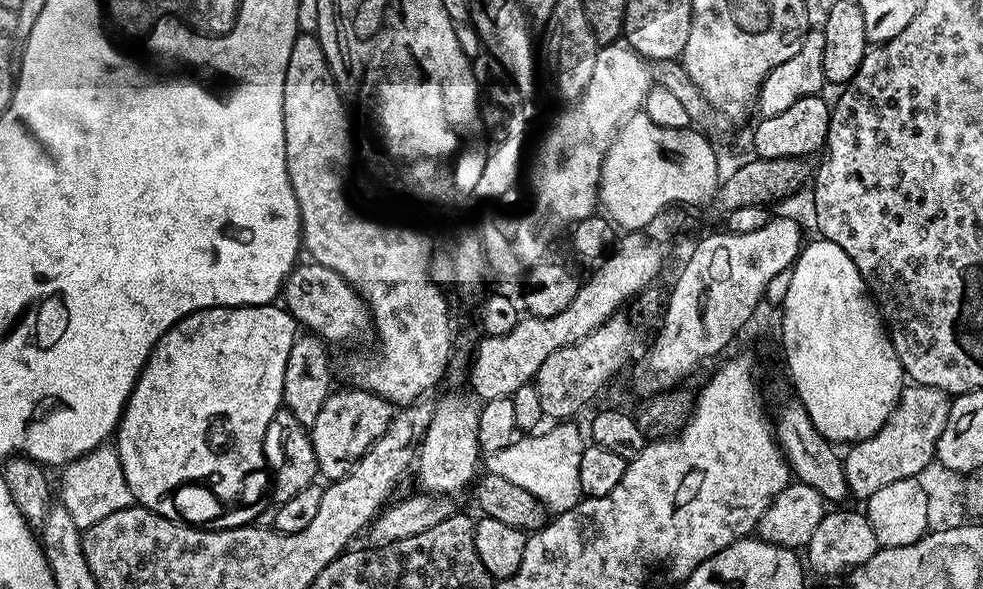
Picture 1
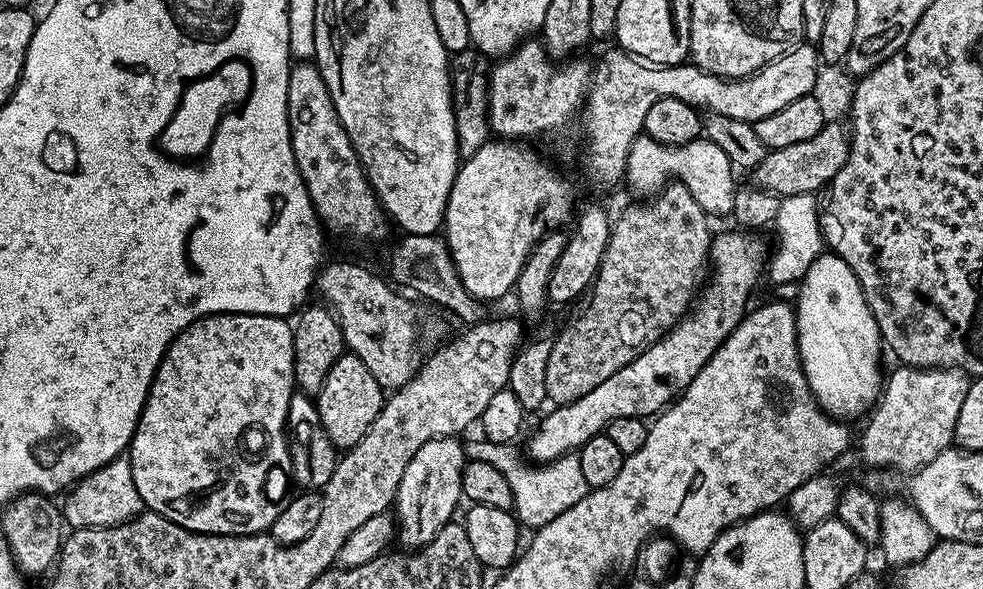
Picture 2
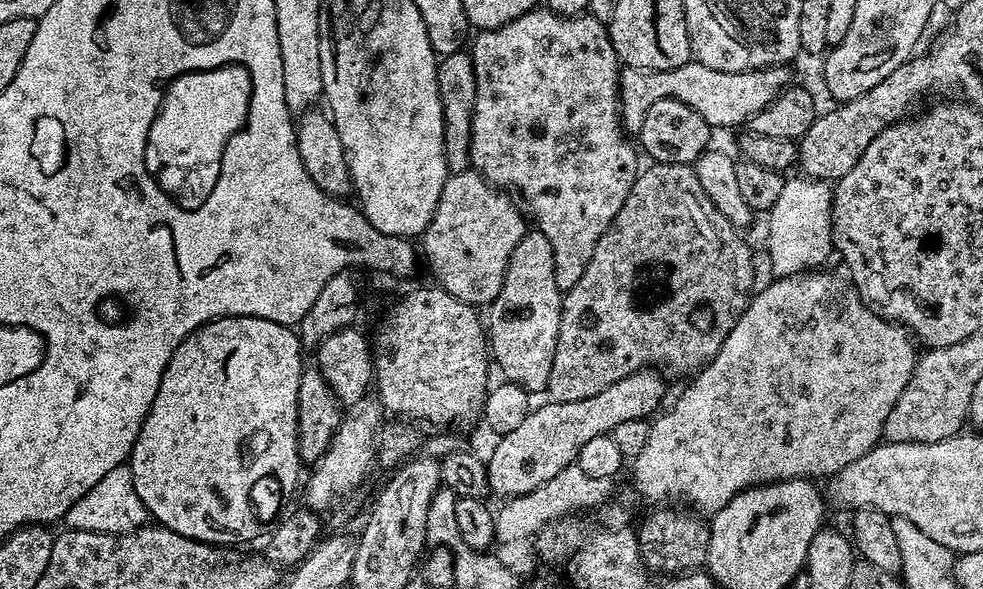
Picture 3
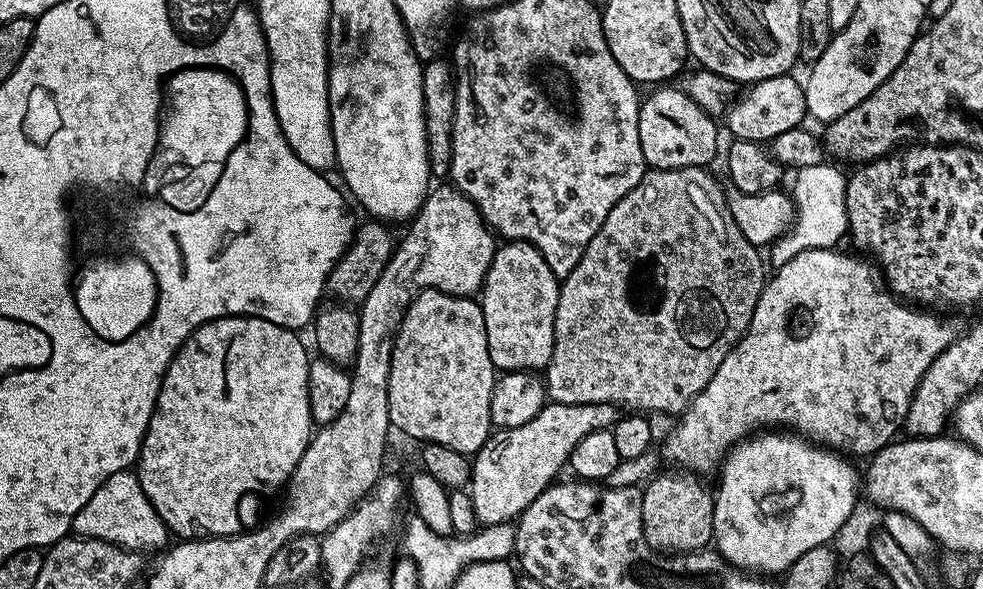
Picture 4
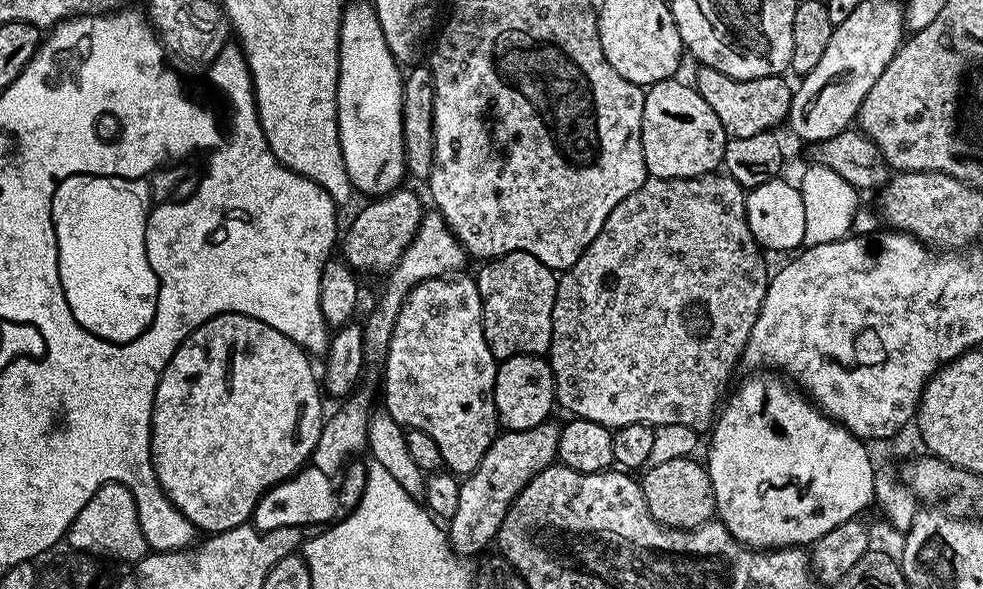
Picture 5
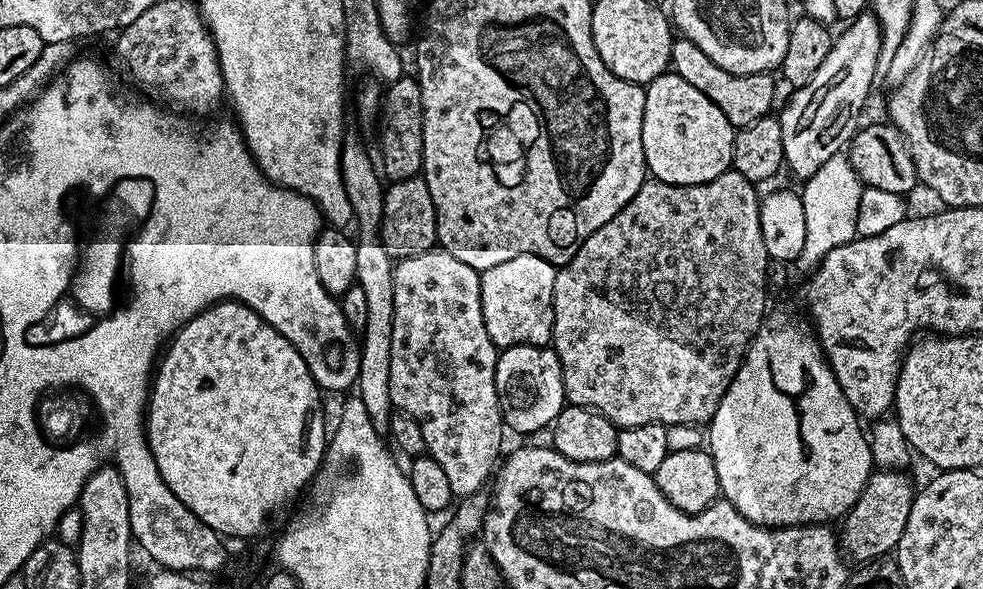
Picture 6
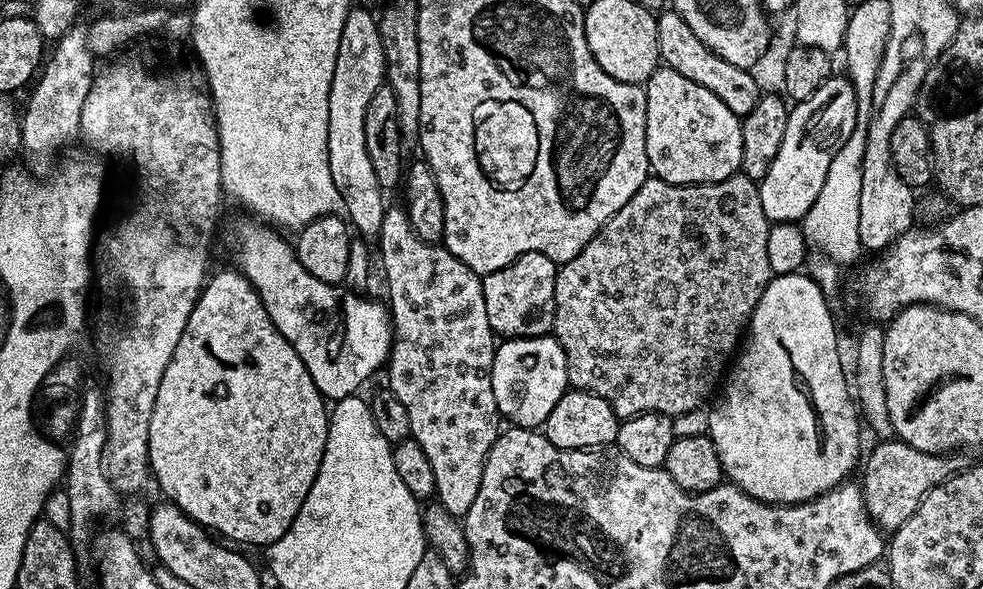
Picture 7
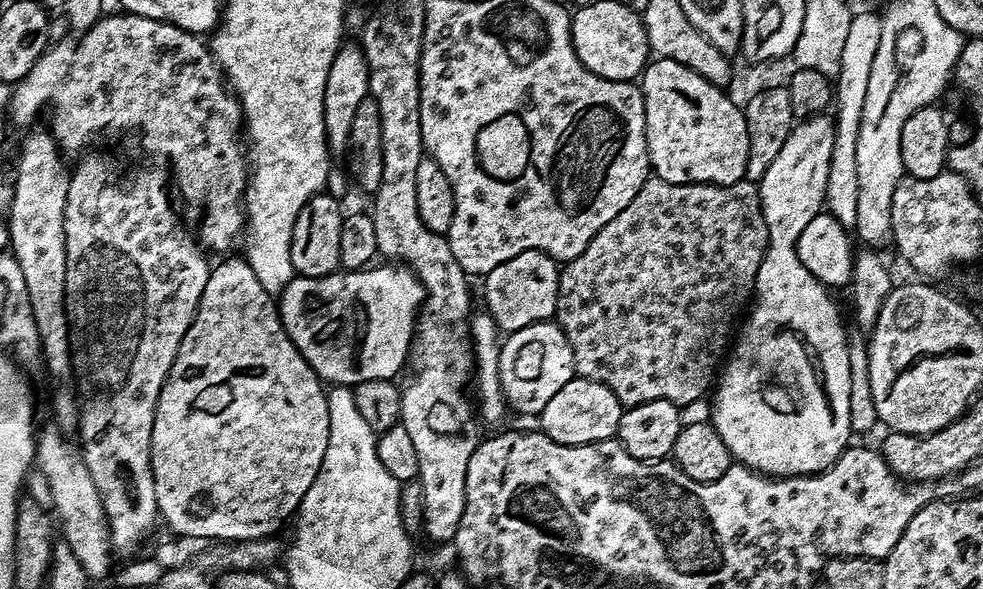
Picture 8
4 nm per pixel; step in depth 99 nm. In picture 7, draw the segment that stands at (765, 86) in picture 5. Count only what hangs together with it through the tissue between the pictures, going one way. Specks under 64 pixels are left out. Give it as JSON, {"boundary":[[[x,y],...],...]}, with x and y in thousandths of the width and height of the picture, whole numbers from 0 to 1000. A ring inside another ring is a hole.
{"boundary":[[[686,17],[672,19],[667,27],[667,42],[669,85],[674,114],[690,119],[694,132],[702,132],[702,139],[718,146],[722,160],[734,166],[734,173],[739,173],[739,180],[743,180],[743,187],[747,187],[747,194],[751,199],[755,200],[763,194],[763,187],[767,187],[767,180],[774,166],[775,151],[762,117],[746,112],[744,105],[739,105],[739,98],[726,92],[726,85],[722,85],[722,78],[718,78],[718,71],[714,71],[714,65],[710,65],[710,58],[702,51],[702,44],[698,44],[698,31],[694,31],[694,24]]]}

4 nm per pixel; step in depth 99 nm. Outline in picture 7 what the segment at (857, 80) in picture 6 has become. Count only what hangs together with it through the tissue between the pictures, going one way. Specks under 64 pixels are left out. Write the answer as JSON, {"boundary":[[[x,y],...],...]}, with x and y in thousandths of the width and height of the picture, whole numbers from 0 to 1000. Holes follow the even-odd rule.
{"boundary":[[[848,126],[824,166],[811,170],[805,178],[802,205],[800,207],[800,234],[796,234],[796,248],[791,248],[791,261],[787,267],[783,289],[779,289],[779,302],[772,307],[775,357],[783,377],[800,380],[817,375],[818,365],[828,350],[828,336],[836,324],[836,309],[840,309],[840,289],[844,289],[844,275],[848,275],[848,261],[852,261],[855,250],[869,228],[871,205],[871,168],[869,146],[862,127]]]}

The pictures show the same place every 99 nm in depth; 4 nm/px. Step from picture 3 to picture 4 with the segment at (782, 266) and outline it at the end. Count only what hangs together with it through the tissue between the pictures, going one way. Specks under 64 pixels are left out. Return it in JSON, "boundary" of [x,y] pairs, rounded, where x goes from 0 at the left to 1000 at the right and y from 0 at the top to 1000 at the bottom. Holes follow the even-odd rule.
{"boundary":[[[839,275],[833,278],[832,282],[820,282],[819,285],[813,287],[809,294],[810,299],[810,314],[807,319],[804,319],[804,331],[806,336],[806,345],[810,350],[810,372],[806,377],[806,385],[802,389],[801,394],[798,396],[797,401],[793,402],[792,407],[789,409],[788,414],[784,416],[783,428],[785,428],[785,441],[783,435],[783,448],[786,457],[795,455],[797,448],[800,445],[804,445],[804,438],[808,438],[808,431],[816,431],[816,424],[832,424],[833,421],[850,421],[854,416],[855,406],[860,406],[861,396],[863,392],[863,365],[861,363],[861,316],[863,314],[863,299],[861,292],[858,292],[855,284],[851,282],[849,277],[846,275]]]}

